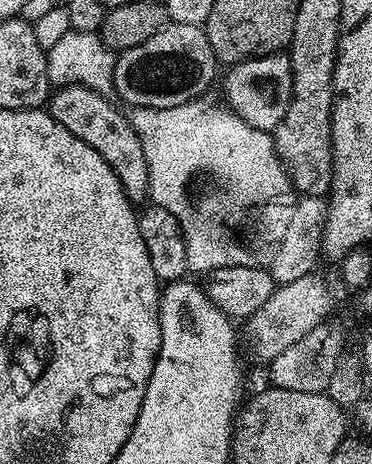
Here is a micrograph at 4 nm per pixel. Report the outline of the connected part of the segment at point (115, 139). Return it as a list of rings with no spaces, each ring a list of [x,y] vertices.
[[[87,87],[57,88],[48,100],[48,110],[56,122],[64,125],[68,133],[72,133],[72,137],[80,137],[84,145],[92,145],[92,149],[96,149],[96,153],[100,153],[100,157],[108,161],[131,203],[141,205],[142,202],[147,202],[150,190],[144,145],[140,145],[136,129],[132,129],[129,118],[123,112],[121,115],[101,92]]]

